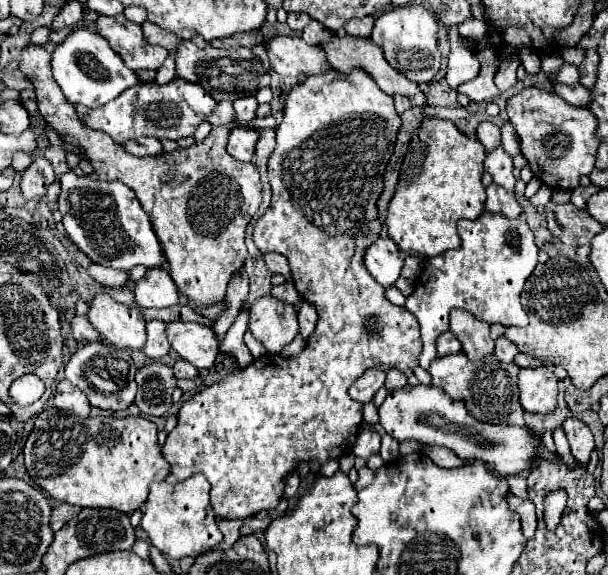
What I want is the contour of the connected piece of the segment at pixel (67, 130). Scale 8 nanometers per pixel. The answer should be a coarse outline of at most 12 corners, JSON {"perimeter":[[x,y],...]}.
{"perimeter":[[28,43],[44,121],[134,189],[188,301],[224,299],[262,203],[234,125],[134,157],[80,123]]}

